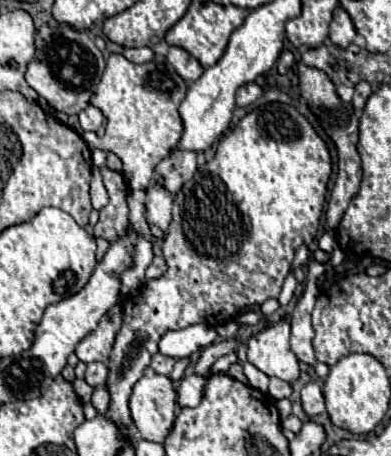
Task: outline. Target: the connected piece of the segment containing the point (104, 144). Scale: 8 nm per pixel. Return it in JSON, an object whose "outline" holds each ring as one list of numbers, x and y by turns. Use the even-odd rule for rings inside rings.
{"outline":[[109,55,103,79,101,79,95,95,91,97,91,105,101,109,101,113,107,119,105,135,98,137,96,133,84,132,82,138,91,149,115,153,123,161,121,173,127,179,129,187,145,191,155,177,155,171,153,171,155,165,171,153,171,149,179,143,179,139,183,135,183,123,181,123,177,109,179,109,179,103,185,99,185,95,187,95,187,83,175,73,175,69,171,65,157,63,157,61,137,65,137,63,127,61,123,55]]}

